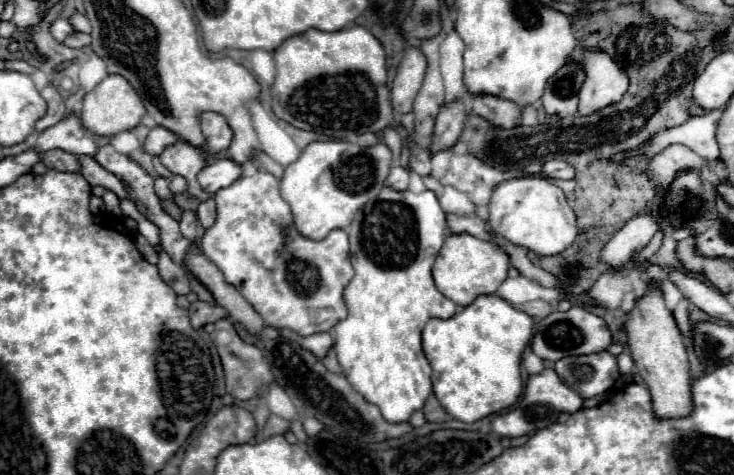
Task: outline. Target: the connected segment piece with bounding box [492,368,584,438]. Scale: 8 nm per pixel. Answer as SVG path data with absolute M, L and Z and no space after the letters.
M546 368L540 374L534 374L528 378L526 382L526 392L520 398L518 406L512 408L510 412L502 412L500 416L496 416L496 420L492 422L492 430L500 436L508 436L508 438L516 438L516 436L526 436L532 432L538 432L542 428L548 428L552 422L558 420L560 414L572 414L576 410L580 410L584 404L582 396L576 394L572 388L568 388L560 376L556 374L554 368Z

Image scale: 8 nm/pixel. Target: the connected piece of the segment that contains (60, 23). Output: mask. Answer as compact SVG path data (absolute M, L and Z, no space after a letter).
M56 20L52 26L50 26L50 30L52 30L52 34L54 34L54 38L58 40L58 42L64 42L72 32L74 32L74 28L72 28L72 24L68 22L68 20Z

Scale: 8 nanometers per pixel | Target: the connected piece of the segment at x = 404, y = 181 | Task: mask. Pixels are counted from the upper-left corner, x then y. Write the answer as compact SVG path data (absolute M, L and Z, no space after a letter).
M392 166L386 182L394 190L406 190L408 188L408 178L410 178L410 172L404 166Z

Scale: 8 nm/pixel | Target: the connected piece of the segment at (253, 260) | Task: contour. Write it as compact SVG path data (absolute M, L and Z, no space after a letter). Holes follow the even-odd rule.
M260 98L248 104L248 112L262 149L253 152L250 161L243 166L257 169L244 169L240 182L234 182L214 194L218 216L216 224L204 232L202 252L254 306L266 326L288 328L300 336L328 332L336 322L346 318L342 290L354 276L348 234L344 230L332 230L332 234L320 242L300 236L292 222L290 206L282 200L278 186L284 170L300 156L304 148L294 142L294 138L282 128L282 122L274 118L270 108ZM292 260L308 262L318 268L320 284L314 294L302 298L290 288L286 268Z

